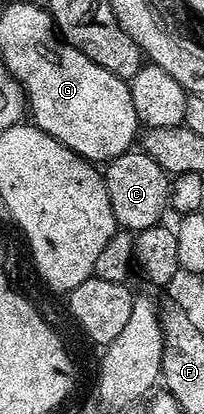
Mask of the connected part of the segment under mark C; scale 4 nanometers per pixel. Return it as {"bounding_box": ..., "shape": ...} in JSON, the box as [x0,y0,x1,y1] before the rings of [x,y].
{"bounding_box":[103,150,171,234],"shape":[[[141,150],[123,152],[117,158],[106,161],[103,172],[105,190],[109,192],[109,206],[113,206],[113,218],[120,229],[132,234],[154,228],[169,208],[171,180],[169,174],[157,162]]]}

